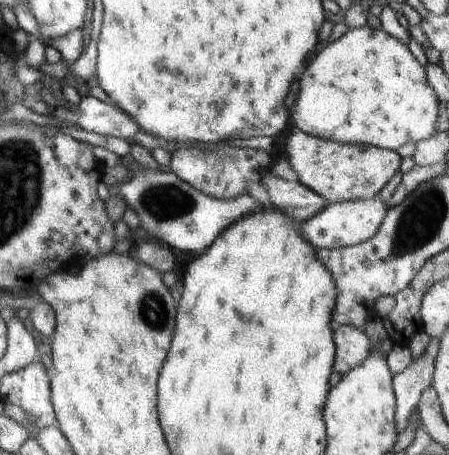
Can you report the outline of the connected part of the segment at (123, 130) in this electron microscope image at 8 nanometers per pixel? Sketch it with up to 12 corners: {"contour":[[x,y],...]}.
{"contour":[[83,96],[48,117],[129,142],[142,131],[122,109]]}

